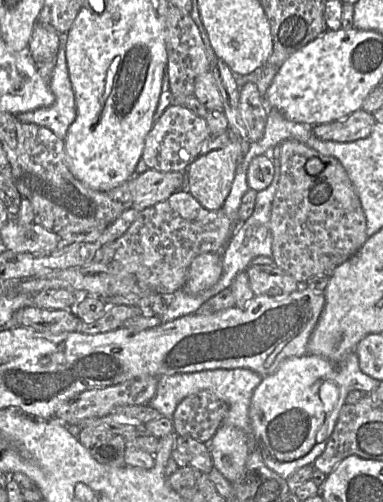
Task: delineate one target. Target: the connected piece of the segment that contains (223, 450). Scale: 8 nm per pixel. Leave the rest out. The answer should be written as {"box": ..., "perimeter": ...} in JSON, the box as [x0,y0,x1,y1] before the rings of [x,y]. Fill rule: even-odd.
{"box":[208,425,249,483],"perimeter":[[[221,425],[208,442],[213,466],[230,483],[236,482],[242,475],[249,449],[246,434],[240,429]]]}

